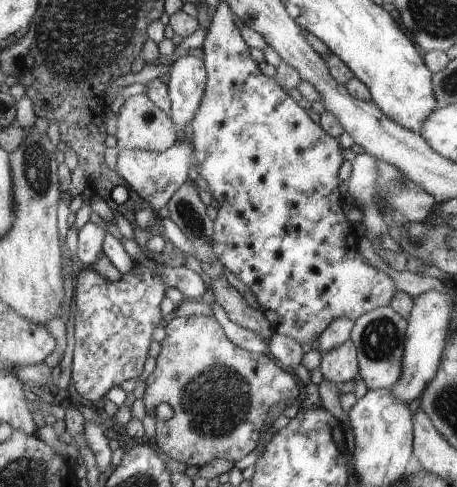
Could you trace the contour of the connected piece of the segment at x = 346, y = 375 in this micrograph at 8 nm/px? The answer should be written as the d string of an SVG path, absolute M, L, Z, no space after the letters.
M351 339L345 344L337 346L335 350L329 350L323 354L320 367L323 380L327 380L336 386L355 380L359 372L359 359L357 349Z

